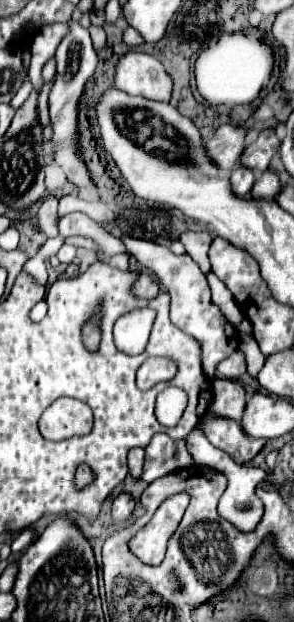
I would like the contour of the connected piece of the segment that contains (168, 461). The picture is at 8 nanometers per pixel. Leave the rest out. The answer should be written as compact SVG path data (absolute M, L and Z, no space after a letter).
M155 434L151 444L145 448L145 468L141 480L151 482L181 468L191 466L185 440L173 440L167 434Z

